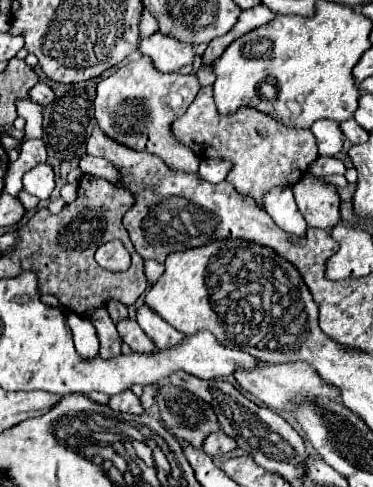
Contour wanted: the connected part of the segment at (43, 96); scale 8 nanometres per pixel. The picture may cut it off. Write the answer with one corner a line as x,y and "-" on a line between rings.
38,82
38,84
30,90
30,100
38,102
40,106
46,106
46,104
54,102
54,98
56,98
54,90
52,90
48,84
44,84
44,82

